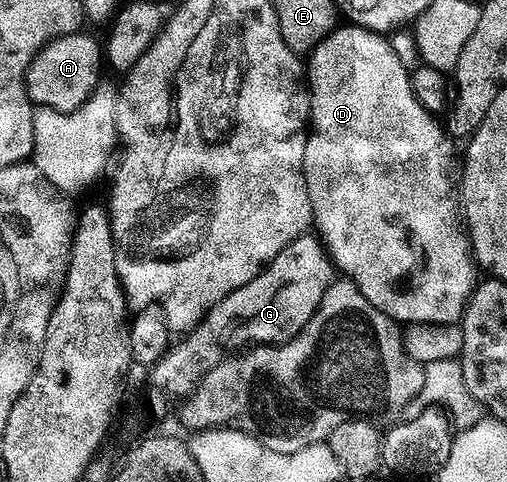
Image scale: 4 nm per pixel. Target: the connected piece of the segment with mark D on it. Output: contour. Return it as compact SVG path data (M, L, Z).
M358 26L336 27L334 32L328 32L323 37L320 44L316 44L309 53L309 59L305 64L305 79L307 87L311 94L311 119L309 121L309 131L307 133L307 145L305 146L305 162L303 163L303 173L305 174L305 182L307 183L307 193L309 194L309 202L311 203L311 219L313 221L314 231L317 233L322 245L327 250L328 257L336 269L346 279L351 280L361 290L361 294L365 294L365 298L369 298L369 302L373 302L373 306L377 306L377 310L381 310L386 316L391 317L396 322L402 322L404 325L409 324L454 324L463 315L463 311L467 309L467 299L474 292L477 283L477 265L475 263L475 253L471 249L471 237L465 227L464 217L461 215L461 200L457 195L457 160L455 164L455 144L456 141L449 135L446 127L437 121L436 113L431 112L426 106L415 97L413 86L411 85L411 72L409 68L403 65L401 57L395 53L395 48L390 44L386 35L371 32L368 28L360 28Z

